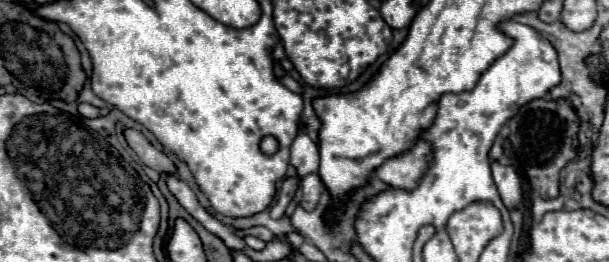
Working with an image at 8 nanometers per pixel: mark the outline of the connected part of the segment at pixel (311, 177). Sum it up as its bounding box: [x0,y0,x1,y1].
[300,174,322,210]

